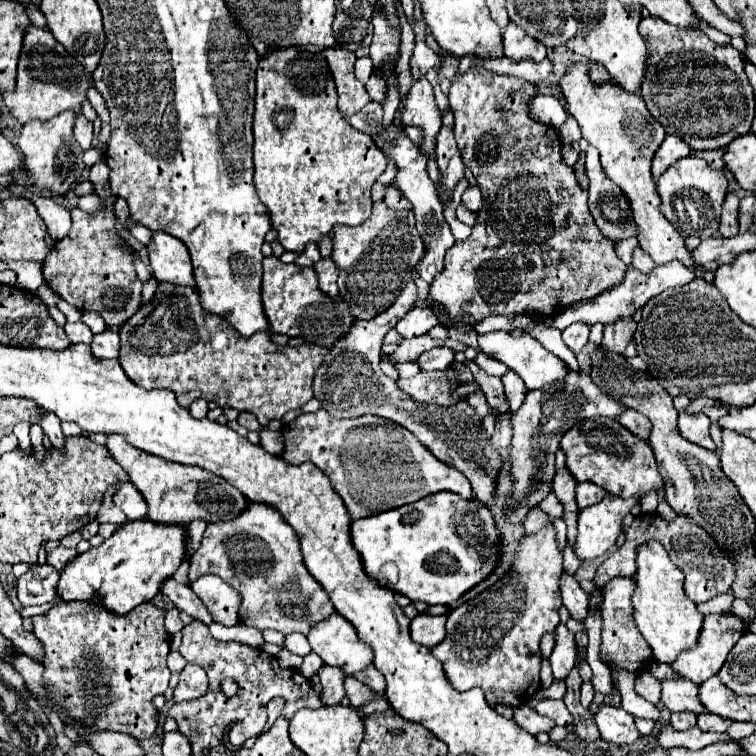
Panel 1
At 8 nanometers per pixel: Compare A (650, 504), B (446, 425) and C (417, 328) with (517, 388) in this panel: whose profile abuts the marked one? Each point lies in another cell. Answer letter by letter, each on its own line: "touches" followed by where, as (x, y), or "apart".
A: apart
B: apart
C: apart

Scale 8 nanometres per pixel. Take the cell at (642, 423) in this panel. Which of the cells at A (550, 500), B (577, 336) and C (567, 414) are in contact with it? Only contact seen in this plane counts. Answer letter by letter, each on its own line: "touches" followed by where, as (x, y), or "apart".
A: apart
B: apart
C: touches (622, 414)

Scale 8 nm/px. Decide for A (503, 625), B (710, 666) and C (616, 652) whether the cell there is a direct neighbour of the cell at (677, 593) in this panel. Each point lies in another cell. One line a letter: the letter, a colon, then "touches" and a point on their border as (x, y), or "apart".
A: apart
B: touches (694, 644)
C: touches (635, 621)

